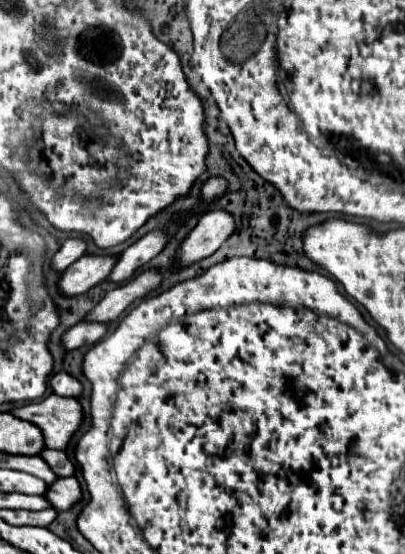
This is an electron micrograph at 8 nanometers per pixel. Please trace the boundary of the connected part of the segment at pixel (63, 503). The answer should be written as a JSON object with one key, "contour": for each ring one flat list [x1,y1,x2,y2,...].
{"contour":[[75,476,59,478,59,482,55,482,55,486,49,486,43,496,47,498,47,502,51,502,57,512,69,510,75,502,81,500,81,486]]}

